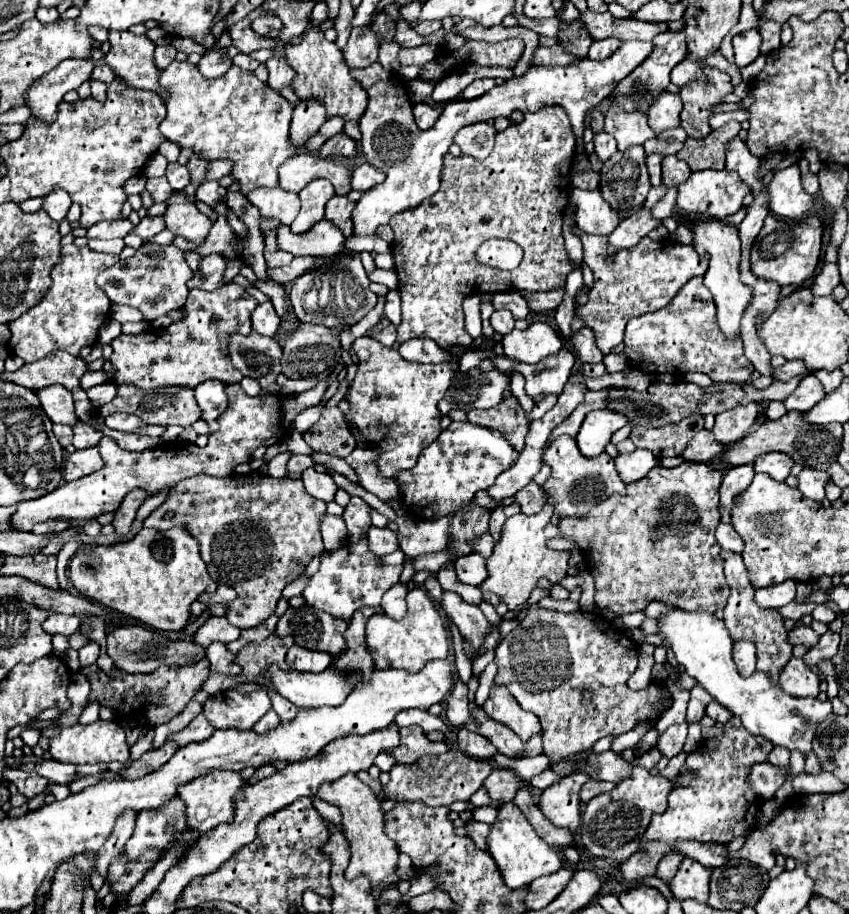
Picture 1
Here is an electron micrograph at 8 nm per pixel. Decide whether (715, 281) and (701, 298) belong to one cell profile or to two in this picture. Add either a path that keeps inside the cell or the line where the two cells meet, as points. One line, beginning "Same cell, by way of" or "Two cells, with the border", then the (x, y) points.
Two cells, with the border (704, 277), (705, 286), (711, 291), (716, 304), (717, 324), (721, 329), (722, 335), (725, 335), (725, 338), (729, 340), (742, 339)

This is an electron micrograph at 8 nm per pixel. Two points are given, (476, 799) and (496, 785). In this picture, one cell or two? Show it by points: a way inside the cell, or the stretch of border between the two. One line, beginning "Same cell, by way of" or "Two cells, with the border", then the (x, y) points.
Two cells, with the border (482, 786), (483, 788), (487, 789), (487, 792), (489, 792), (489, 796), (491, 796), (491, 798), (494, 801), (502, 801), (504, 803)

